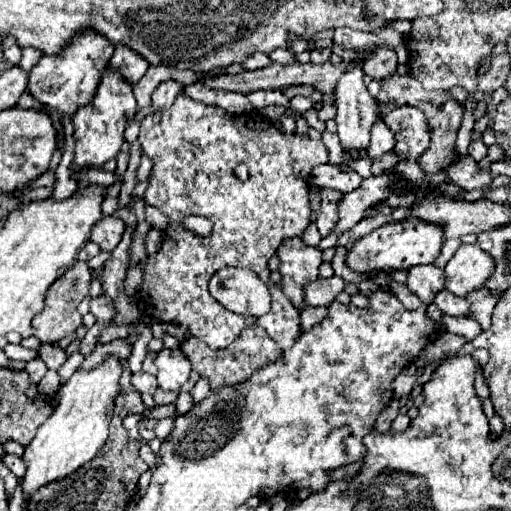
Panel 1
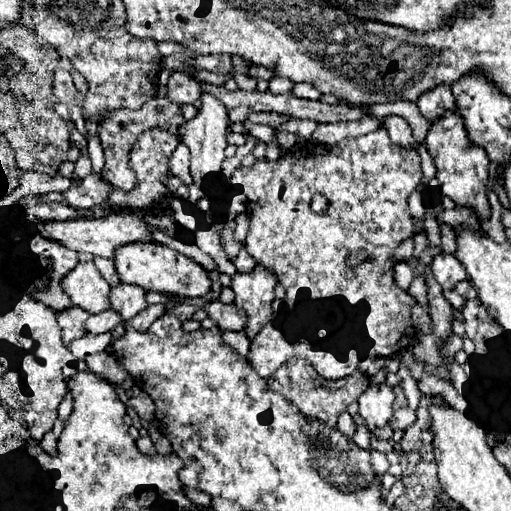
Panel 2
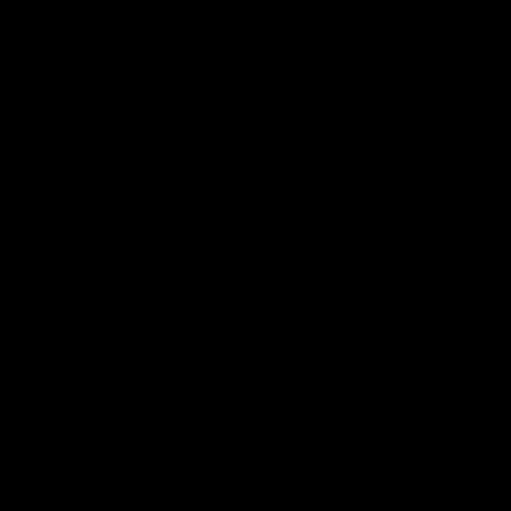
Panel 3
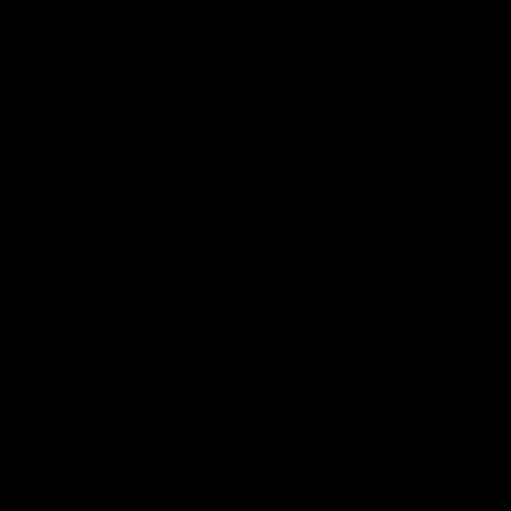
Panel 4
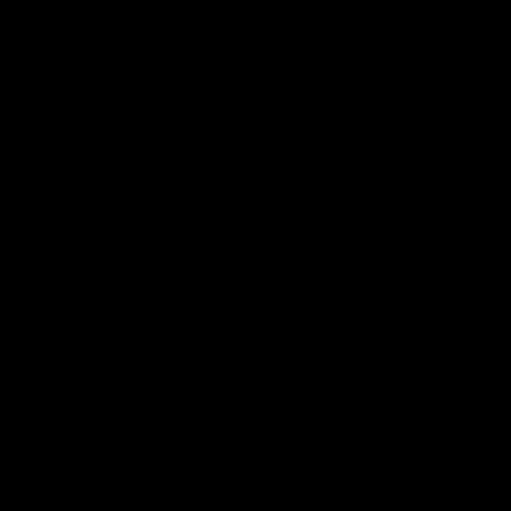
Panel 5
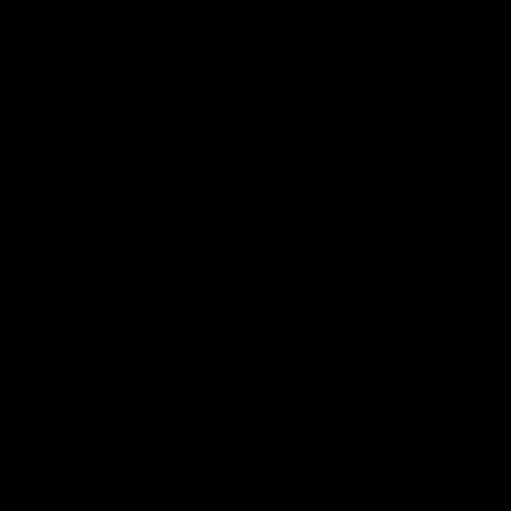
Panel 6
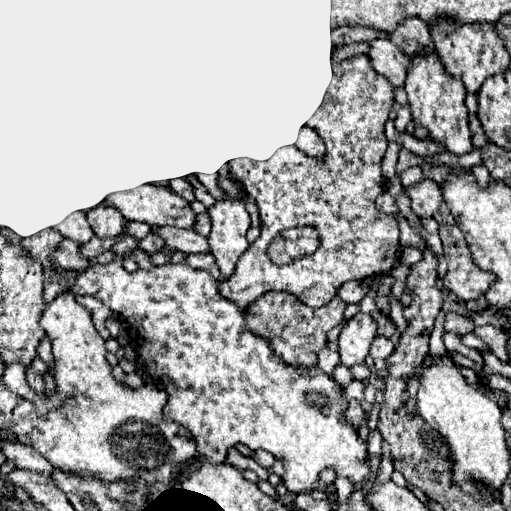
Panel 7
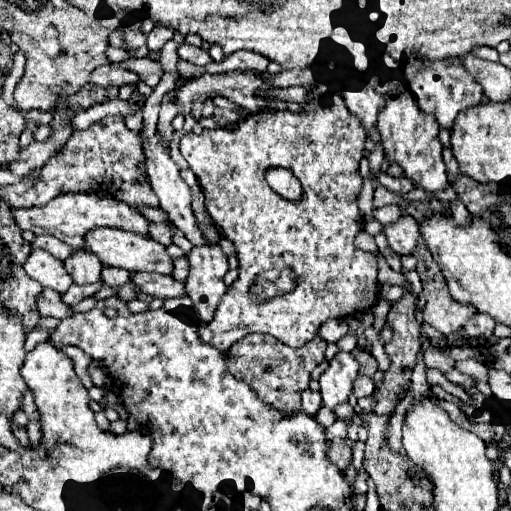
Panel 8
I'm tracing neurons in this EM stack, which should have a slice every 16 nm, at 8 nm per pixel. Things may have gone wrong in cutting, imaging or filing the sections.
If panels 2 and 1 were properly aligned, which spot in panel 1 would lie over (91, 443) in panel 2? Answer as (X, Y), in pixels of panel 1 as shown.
(454, 424)

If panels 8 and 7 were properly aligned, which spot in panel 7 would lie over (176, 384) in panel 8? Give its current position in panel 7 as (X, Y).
(194, 339)

